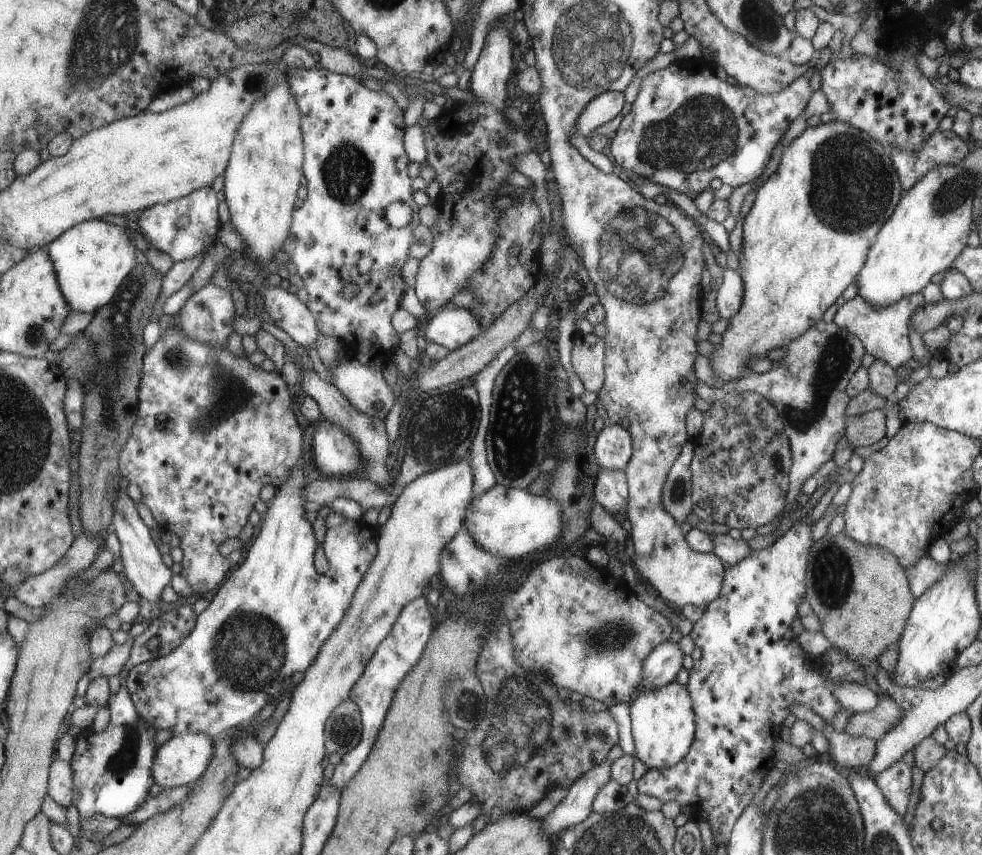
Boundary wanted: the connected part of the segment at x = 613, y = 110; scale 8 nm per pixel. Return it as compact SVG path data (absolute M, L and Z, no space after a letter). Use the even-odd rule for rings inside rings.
M619 91L601 93L595 99L590 100L581 114L577 117L575 130L586 137L603 122L609 122L615 118L623 108L623 94Z

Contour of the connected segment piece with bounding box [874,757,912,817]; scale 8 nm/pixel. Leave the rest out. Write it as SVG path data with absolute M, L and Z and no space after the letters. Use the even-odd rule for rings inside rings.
M903 758L874 778L877 788L884 793L885 800L900 817L903 817L905 806L909 802L911 765L909 758Z

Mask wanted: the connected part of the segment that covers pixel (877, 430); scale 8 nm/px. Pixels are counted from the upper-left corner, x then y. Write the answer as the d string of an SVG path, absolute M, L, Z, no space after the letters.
M870 409L860 415L847 418L844 436L853 446L867 446L885 436L885 415L881 409Z

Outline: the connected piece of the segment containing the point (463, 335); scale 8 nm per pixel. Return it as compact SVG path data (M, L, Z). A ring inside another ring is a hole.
M445 306L429 318L427 326L423 329L424 340L427 343L435 343L444 346L448 351L454 351L456 348L462 347L469 341L472 341L482 333L483 328L477 320L477 317L467 309L451 308Z

